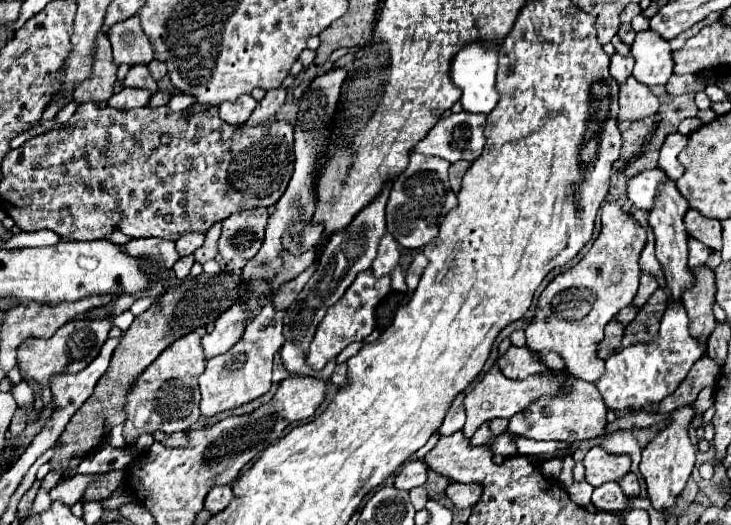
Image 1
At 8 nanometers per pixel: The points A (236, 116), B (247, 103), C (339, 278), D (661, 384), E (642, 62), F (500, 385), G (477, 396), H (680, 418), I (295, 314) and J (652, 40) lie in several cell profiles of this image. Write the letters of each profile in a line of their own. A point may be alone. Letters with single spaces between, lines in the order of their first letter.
A B
C I
D
E J
F G
H

